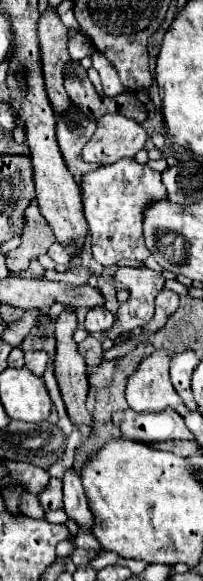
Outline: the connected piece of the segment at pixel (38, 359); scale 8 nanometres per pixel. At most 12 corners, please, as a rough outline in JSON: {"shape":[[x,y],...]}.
{"shape":[[26,353],[26,367],[34,375],[44,375],[48,353]]}

